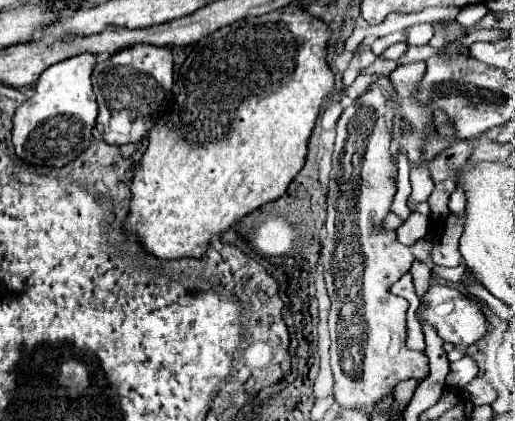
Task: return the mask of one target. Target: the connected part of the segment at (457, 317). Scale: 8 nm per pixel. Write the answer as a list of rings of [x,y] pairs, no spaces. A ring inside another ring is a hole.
[[[431,285],[425,295],[425,301],[429,303],[429,307],[423,313],[423,317],[437,329],[443,341],[465,349],[489,335],[489,323],[481,311],[481,303],[471,297],[465,297],[459,289],[447,287],[447,285]]]

